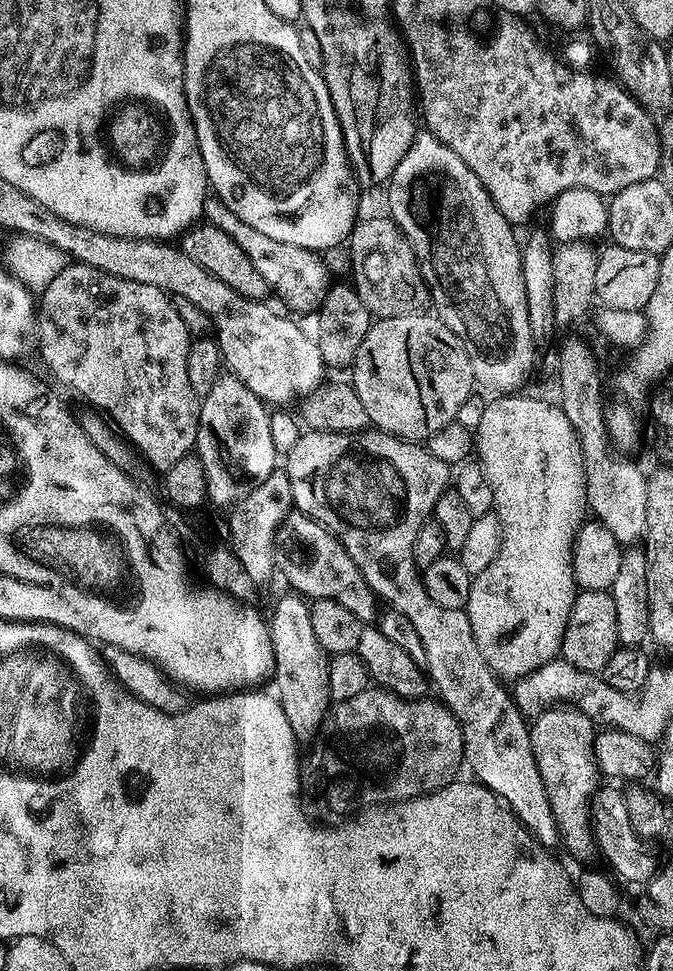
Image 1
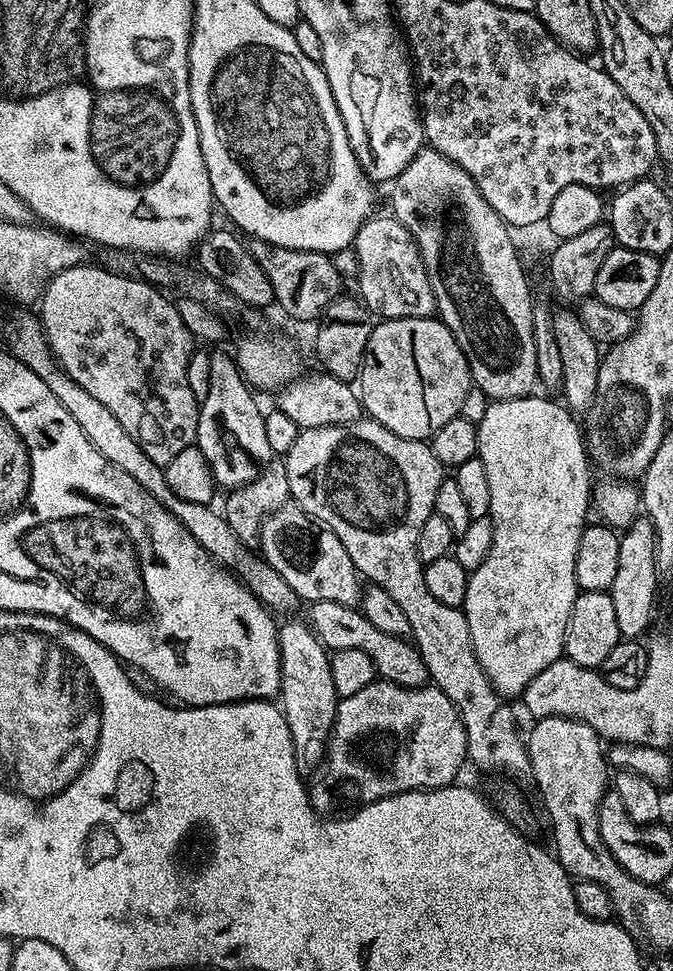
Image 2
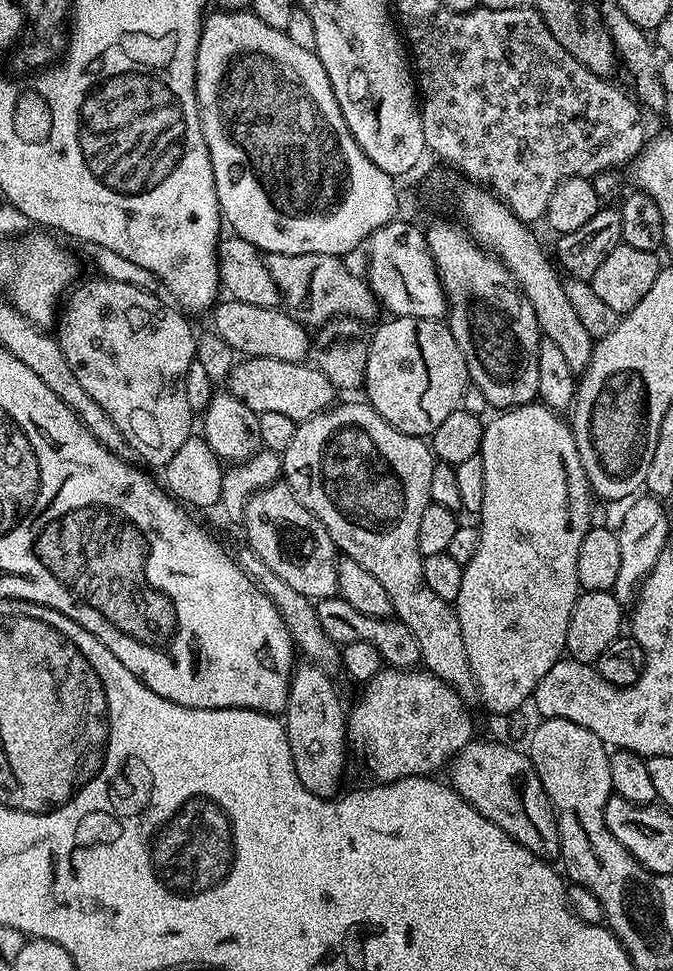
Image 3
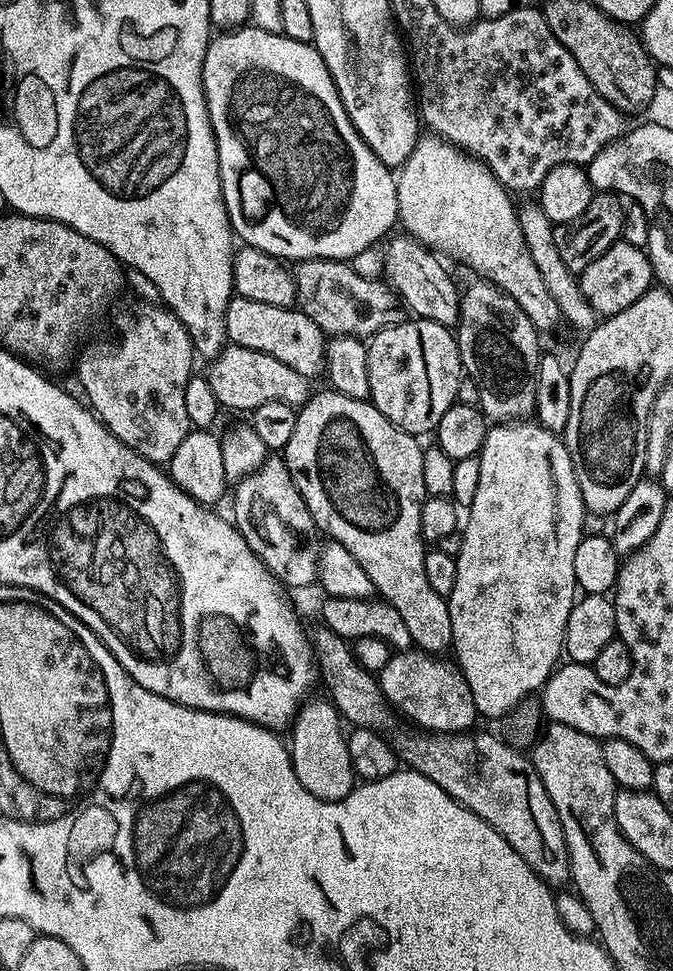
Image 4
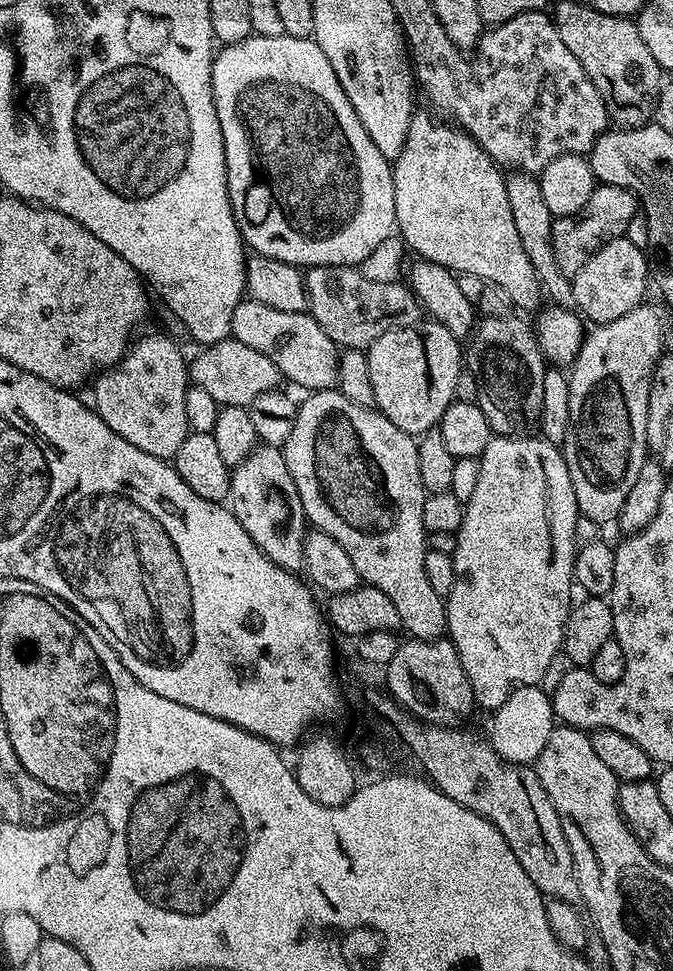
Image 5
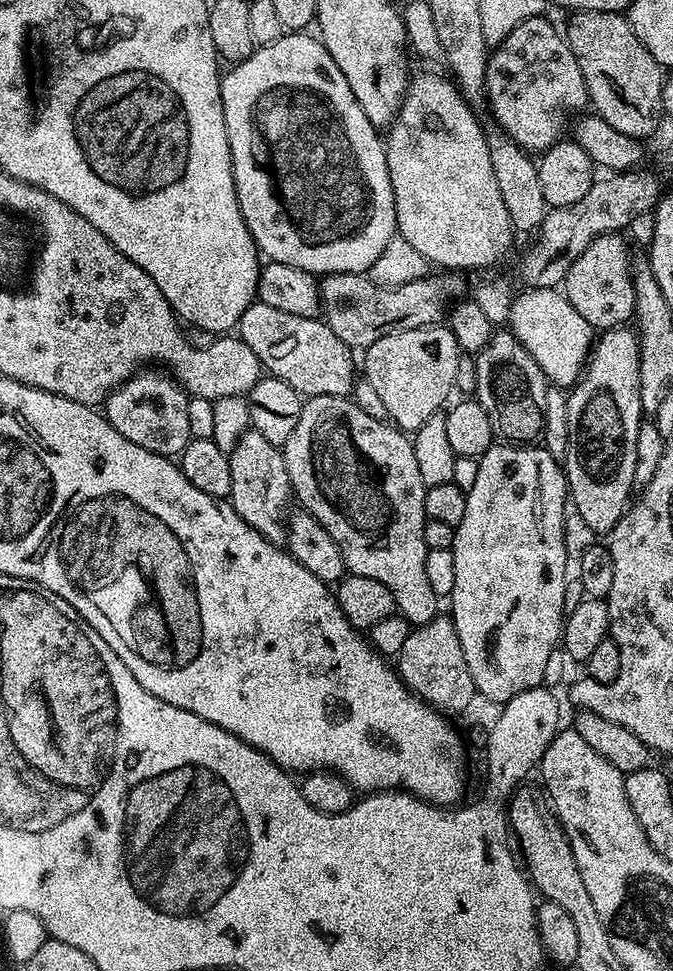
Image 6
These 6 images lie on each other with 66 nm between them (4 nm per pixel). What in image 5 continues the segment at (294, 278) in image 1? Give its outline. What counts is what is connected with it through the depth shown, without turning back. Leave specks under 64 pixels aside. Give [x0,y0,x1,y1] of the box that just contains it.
[302,266,422,349]

